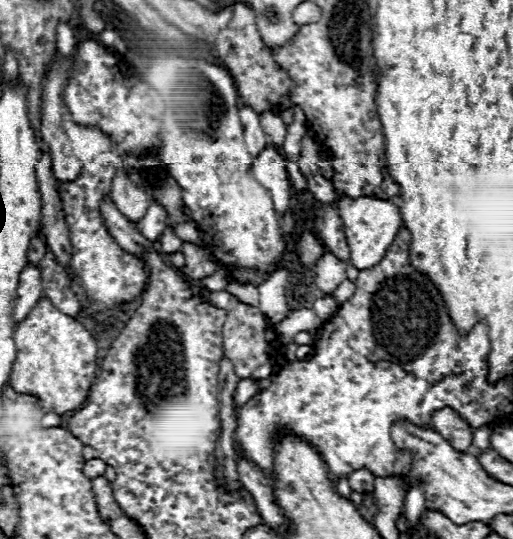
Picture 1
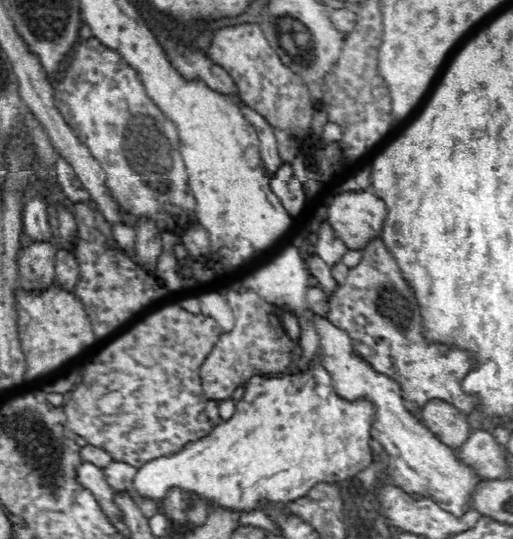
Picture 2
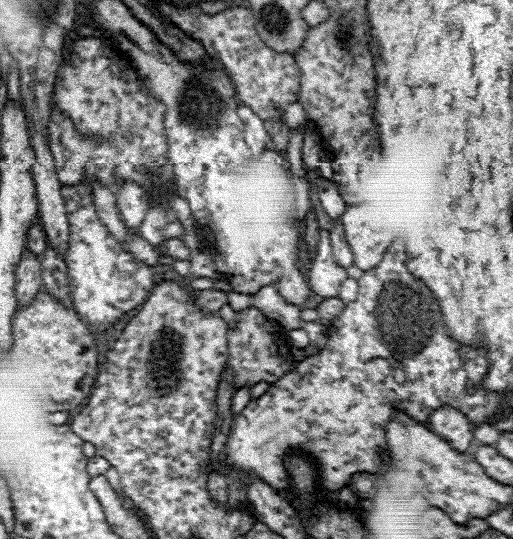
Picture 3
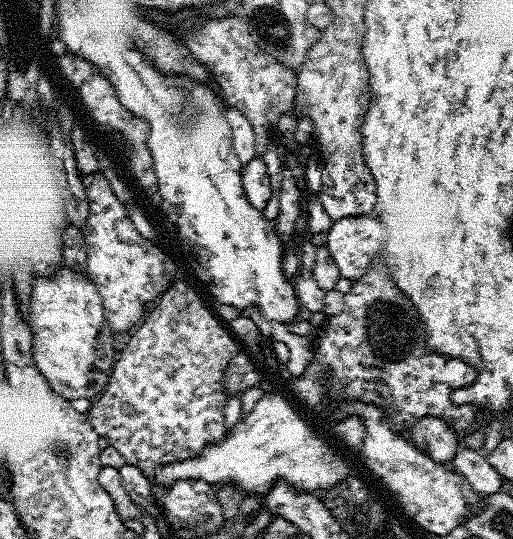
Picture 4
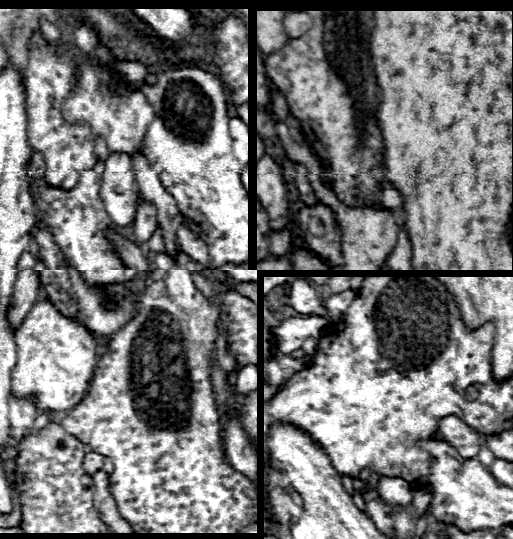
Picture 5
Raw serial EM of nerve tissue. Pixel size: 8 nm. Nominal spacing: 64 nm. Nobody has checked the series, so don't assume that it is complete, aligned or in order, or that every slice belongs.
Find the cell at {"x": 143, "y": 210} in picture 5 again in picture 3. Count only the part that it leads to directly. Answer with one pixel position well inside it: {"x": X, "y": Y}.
{"x": 153, "y": 229}

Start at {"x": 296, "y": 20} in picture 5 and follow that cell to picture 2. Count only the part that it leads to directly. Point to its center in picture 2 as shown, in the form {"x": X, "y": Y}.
{"x": 344, "y": 21}

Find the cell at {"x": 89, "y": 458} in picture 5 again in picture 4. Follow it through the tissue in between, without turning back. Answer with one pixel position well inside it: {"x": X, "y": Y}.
{"x": 110, "y": 457}

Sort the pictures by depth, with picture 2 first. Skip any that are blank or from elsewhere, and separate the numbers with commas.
2, 4, 3, 1, 5

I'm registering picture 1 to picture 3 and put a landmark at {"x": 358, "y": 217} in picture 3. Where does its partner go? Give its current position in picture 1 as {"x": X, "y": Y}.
{"x": 358, "y": 217}

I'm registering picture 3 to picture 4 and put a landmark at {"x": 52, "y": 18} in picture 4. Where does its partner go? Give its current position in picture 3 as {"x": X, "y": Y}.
{"x": 77, "y": 1}

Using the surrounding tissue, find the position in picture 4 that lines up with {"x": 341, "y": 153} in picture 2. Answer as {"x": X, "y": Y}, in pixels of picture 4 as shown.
{"x": 317, "y": 144}

